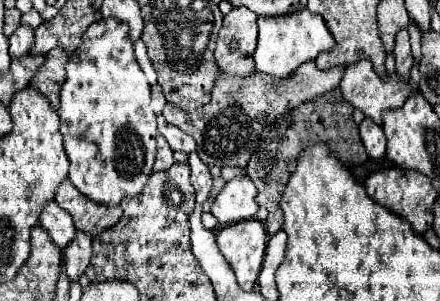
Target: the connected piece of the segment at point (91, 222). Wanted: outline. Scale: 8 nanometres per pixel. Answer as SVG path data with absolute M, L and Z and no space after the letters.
M64 179L56 191L56 203L68 211L74 219L76 229L90 233L96 237L102 229L108 229L118 223L122 217L122 207L106 207L102 203L92 203L86 199L72 183L70 179Z

